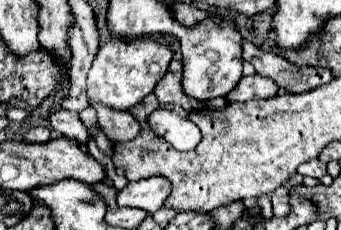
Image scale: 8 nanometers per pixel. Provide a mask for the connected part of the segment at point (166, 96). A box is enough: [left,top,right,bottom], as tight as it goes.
[155,60,205,112]

